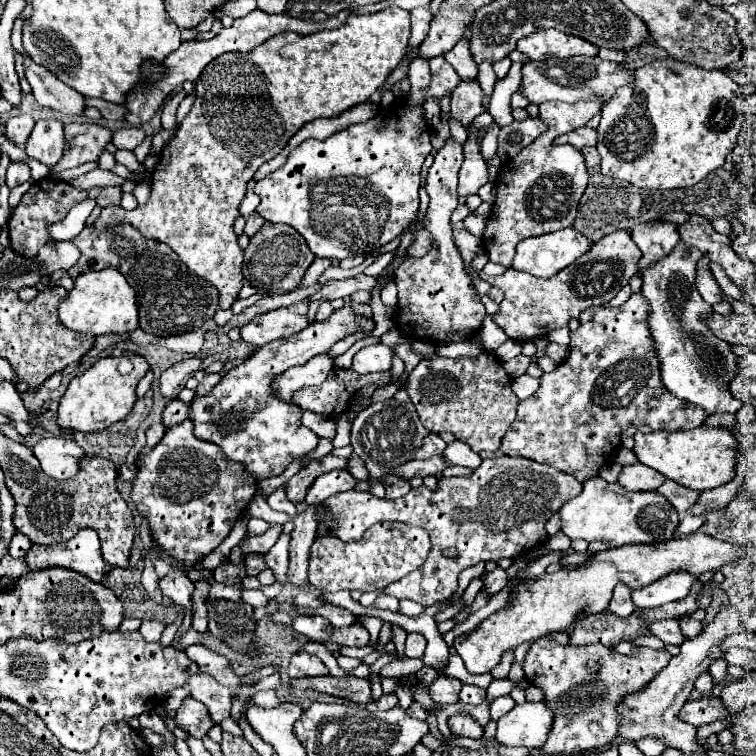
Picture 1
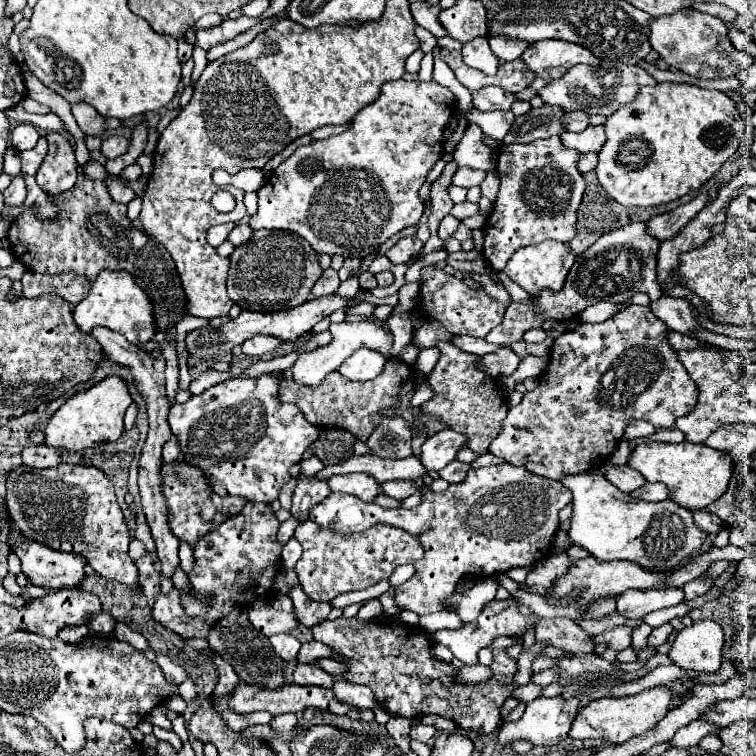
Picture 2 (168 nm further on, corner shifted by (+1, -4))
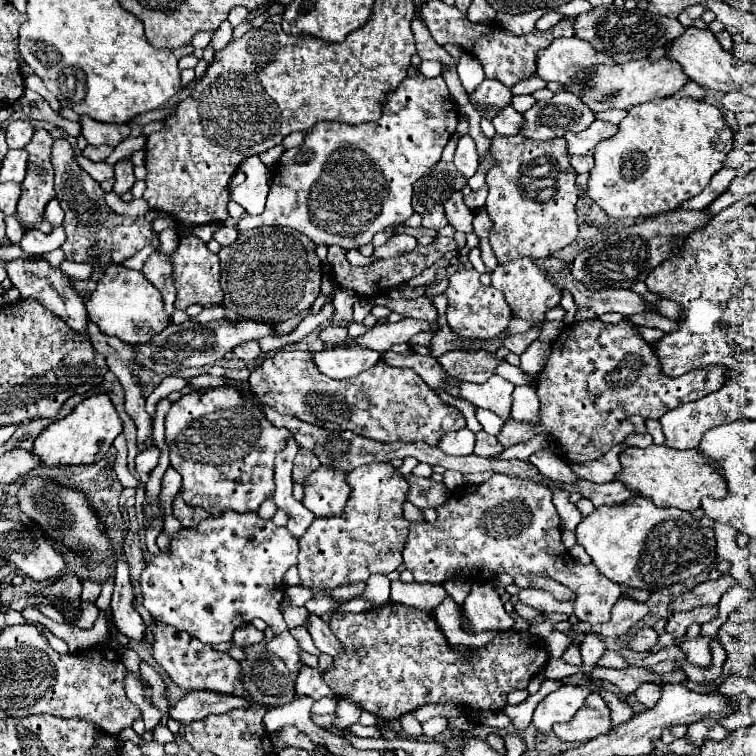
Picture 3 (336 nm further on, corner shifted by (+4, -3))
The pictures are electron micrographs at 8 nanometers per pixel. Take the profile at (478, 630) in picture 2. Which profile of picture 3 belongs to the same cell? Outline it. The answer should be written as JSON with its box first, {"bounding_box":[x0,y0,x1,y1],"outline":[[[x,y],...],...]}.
{"bounding_box":[462,581,514,633],"outline":[[[490,581],[472,585],[472,591],[462,605],[462,615],[466,619],[462,631],[466,633],[482,633],[492,629],[504,631],[506,627],[514,625]]]}

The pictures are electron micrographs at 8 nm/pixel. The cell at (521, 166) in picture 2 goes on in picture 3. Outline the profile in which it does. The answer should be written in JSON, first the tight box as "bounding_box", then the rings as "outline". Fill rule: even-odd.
{"bounding_box":[486,135,578,263],"outline":[[[494,135],[490,155],[496,165],[486,173],[488,199],[486,209],[494,223],[490,229],[490,245],[500,263],[518,257],[548,257],[578,237],[576,223],[576,171],[570,165],[566,141],[555,138],[534,145],[532,139],[512,135]],[[550,191],[550,199],[538,199],[540,193]]]}

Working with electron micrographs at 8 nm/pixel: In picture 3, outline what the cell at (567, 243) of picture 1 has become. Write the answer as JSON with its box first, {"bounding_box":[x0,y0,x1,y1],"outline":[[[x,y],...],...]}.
{"bounding_box":[492,257,562,321],"outline":[[[520,257],[516,261],[498,265],[492,273],[492,285],[504,293],[510,309],[516,311],[520,319],[528,321],[544,321],[544,313],[560,305],[562,299],[562,289],[552,281],[548,273],[544,273],[544,269],[536,261],[538,259],[532,257]]]}

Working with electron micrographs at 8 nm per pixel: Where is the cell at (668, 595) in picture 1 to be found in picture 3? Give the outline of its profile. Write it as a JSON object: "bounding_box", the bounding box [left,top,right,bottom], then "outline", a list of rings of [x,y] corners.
{"bounding_box":[571,597,650,637],"outline":[[[620,597],[616,605],[612,607],[612,617],[608,623],[602,625],[591,625],[585,622],[579,622],[572,625],[571,634],[585,634],[586,631],[596,631],[602,637],[616,637],[628,633],[642,617],[650,613],[650,607],[642,601],[634,601],[630,597]]]}

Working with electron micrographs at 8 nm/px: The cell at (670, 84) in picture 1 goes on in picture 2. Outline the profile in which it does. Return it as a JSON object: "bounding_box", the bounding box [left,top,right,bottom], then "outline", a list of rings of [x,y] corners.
{"bounding_box":[595,82,747,208],"outline":[[[667,82],[657,86],[645,86],[641,88],[635,102],[619,108],[613,116],[607,118],[607,142],[599,152],[599,164],[595,168],[599,184],[615,202],[627,208],[647,208],[673,202],[685,194],[699,190],[723,166],[723,162],[737,152],[745,126],[747,124],[741,120],[735,102],[719,90],[705,90],[691,84]]]}

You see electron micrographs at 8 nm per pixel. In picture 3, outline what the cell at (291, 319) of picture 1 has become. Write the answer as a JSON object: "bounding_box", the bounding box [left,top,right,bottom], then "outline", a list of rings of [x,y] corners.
{"bounding_box":[234,341,260,361],"outline":[[[248,341],[248,343],[244,343],[244,345],[236,345],[236,349],[234,349],[234,357],[244,359],[244,361],[254,359],[254,357],[258,357],[258,355],[260,355],[260,345],[258,345],[258,341]]]}

